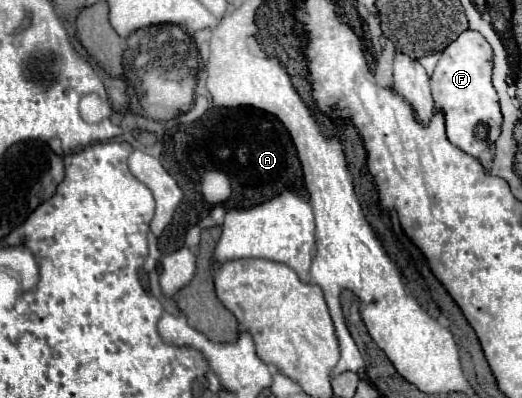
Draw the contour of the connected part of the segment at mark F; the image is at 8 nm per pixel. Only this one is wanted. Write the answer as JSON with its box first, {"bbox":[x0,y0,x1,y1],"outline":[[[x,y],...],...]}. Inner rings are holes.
{"bbox":[431,31,501,157],"outline":[[[463,31],[443,53],[431,75],[431,91],[437,109],[445,117],[447,137],[453,145],[465,153],[479,157],[487,147],[491,147],[497,131],[501,129],[501,111],[497,91],[491,83],[493,71],[493,49],[487,39],[477,31]],[[483,125],[487,135],[481,139],[477,127]]]}

